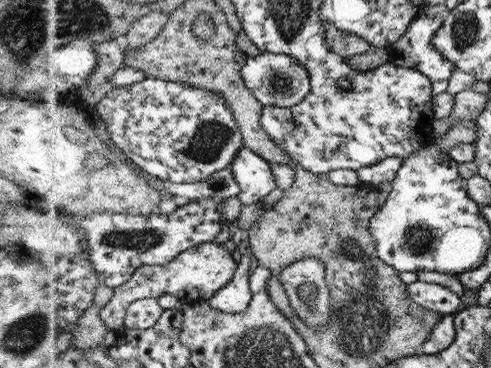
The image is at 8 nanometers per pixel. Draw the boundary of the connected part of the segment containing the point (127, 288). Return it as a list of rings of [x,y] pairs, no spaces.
[[[203,243],[202,245],[195,246],[187,252],[179,255],[173,262],[165,266],[147,265],[142,266],[135,274],[134,277],[125,285],[115,289],[114,297],[102,309],[102,319],[111,331],[126,327],[126,318],[128,315],[128,308],[136,301],[145,298],[161,298],[163,294],[172,294],[177,296],[182,302],[197,303],[203,300],[210,301],[215,298],[215,295],[223,290],[226,286],[231,284],[235,278],[236,272],[240,267],[239,258],[236,252],[230,252],[219,243]]]

